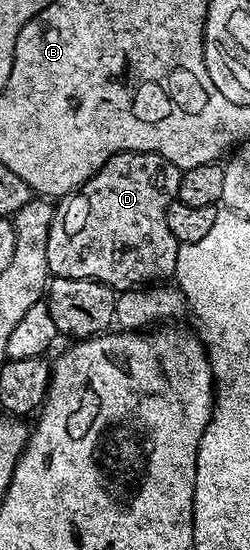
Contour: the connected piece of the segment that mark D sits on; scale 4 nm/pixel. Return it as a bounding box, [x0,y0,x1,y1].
[46,151,182,292]

